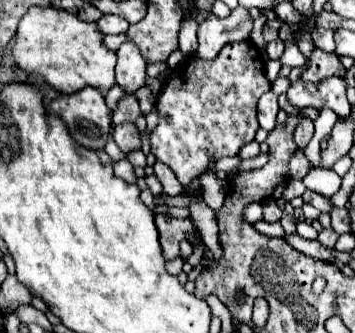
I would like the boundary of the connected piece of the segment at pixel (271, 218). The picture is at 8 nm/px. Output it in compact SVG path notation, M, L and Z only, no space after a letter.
M268 201L264 205L264 221L274 223L274 221L280 221L280 217L282 217L282 209L274 201Z

